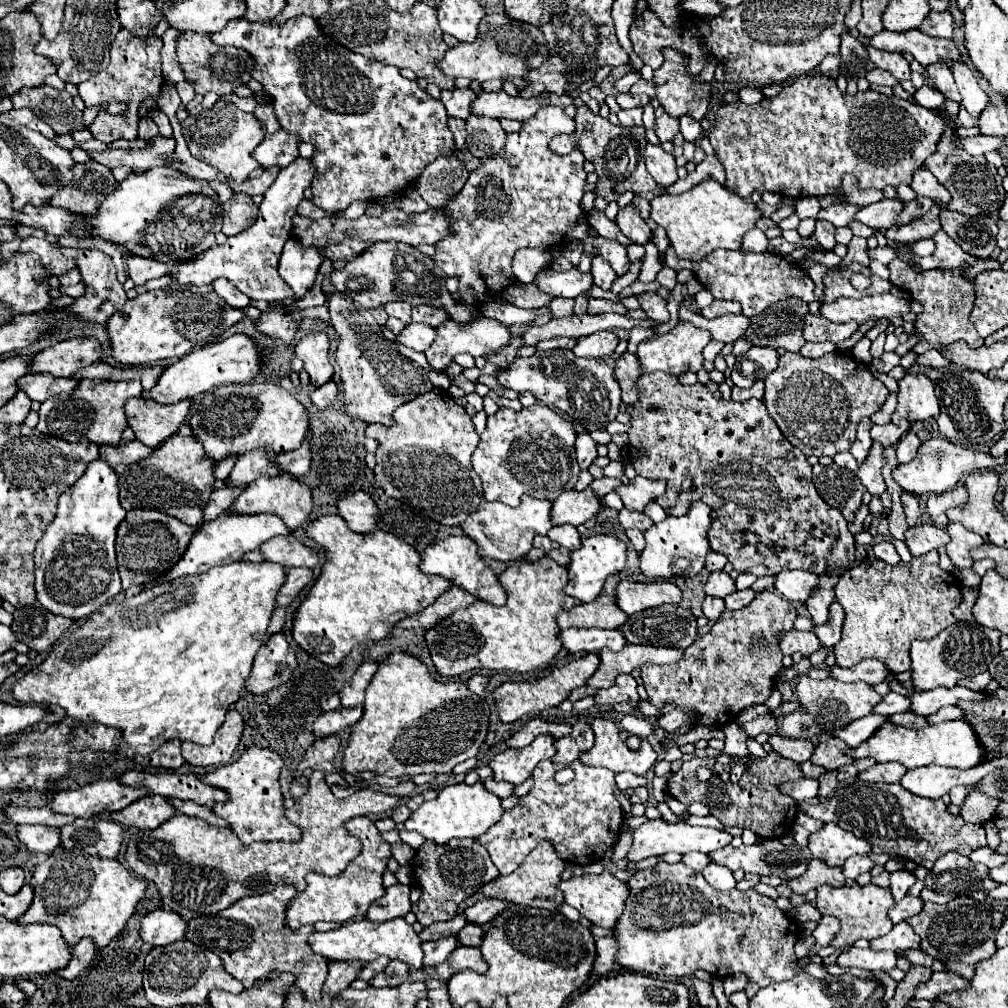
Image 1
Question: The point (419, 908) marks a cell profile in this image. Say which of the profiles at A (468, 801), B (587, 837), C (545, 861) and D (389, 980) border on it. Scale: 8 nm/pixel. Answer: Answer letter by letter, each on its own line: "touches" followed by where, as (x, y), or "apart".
A: touches (451, 839)
B: touches (489, 856)
C: touches (476, 891)
D: apart

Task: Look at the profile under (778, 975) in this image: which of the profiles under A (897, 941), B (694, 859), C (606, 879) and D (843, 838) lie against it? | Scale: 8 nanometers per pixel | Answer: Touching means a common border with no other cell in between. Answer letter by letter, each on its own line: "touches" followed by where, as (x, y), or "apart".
A: apart
B: touches (691, 867)
C: touches (625, 903)
D: apart

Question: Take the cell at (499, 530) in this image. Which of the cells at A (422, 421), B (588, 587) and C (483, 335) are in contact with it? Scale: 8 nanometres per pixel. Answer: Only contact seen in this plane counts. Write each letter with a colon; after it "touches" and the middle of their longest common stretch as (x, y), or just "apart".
A: touches (471, 513)
B: apart
C: apart

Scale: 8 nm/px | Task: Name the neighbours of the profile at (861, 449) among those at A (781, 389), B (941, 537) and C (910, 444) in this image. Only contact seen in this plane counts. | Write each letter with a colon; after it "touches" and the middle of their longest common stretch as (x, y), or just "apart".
A: touches (856, 430)
B: apart
C: apart

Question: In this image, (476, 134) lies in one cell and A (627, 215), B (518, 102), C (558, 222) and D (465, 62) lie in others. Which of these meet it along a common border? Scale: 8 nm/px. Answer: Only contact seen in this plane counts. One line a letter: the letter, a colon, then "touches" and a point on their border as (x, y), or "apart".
A: apart
B: touches (486, 115)
C: touches (496, 153)
D: apart

